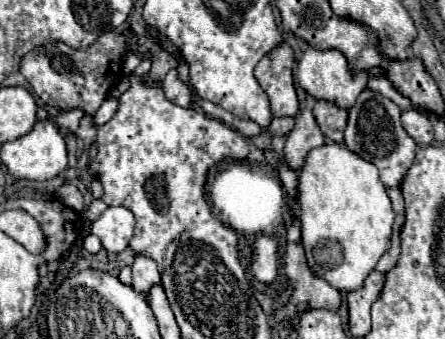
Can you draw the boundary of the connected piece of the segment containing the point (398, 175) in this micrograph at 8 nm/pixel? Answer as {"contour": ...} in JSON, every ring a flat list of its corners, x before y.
{"contour":[[363,90,355,104,349,108,349,122,345,130,345,146,369,160,379,168,381,182,385,186,399,186,405,178,409,166,413,164,417,144,401,126,401,108,389,98,375,94,371,90]]}

